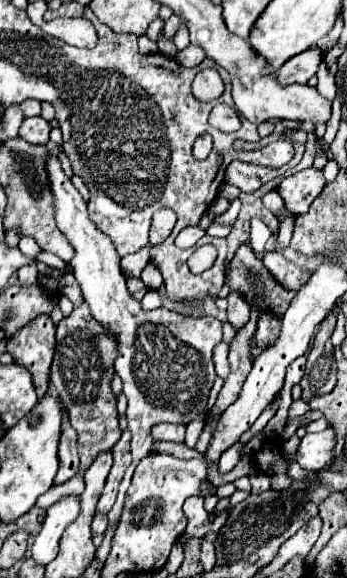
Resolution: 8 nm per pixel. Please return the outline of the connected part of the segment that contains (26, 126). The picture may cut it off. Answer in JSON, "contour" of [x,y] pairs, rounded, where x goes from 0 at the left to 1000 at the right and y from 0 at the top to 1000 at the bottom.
{"contour":[[[121,201],[69,204],[58,218],[58,239],[86,249],[133,249],[144,242],[144,225],[150,218]]]}

